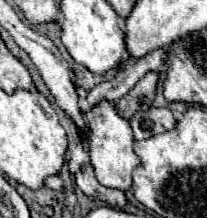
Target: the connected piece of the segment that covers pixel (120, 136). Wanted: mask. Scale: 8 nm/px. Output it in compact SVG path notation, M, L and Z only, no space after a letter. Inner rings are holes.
M101 100L93 106L93 110L87 114L87 124L91 128L91 164L95 168L97 180L107 188L117 190L129 190L131 188L131 174L139 166L139 158L133 152L133 130L129 126L129 120L125 120L119 110L115 110L115 104L109 100Z

